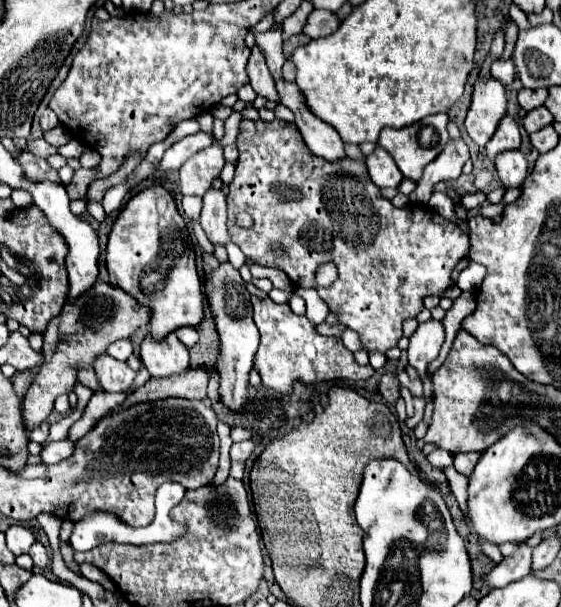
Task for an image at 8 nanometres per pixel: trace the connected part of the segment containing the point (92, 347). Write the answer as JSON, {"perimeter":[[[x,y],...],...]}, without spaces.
{"perimeter":[[[95,283],[95,287],[91,291],[87,291],[87,293],[83,293],[75,303],[65,305],[61,315],[57,315],[49,323],[49,327],[47,327],[47,331],[43,335],[43,357],[45,357],[45,363],[41,363],[39,371],[35,373],[35,383],[25,393],[25,399],[23,399],[23,405],[21,405],[25,429],[31,431],[31,429],[39,427],[49,417],[49,413],[53,411],[53,401],[57,399],[57,395],[71,393],[73,385],[77,383],[77,375],[75,375],[75,367],[77,365],[81,365],[81,367],[91,365],[93,357],[105,353],[107,347],[113,341],[131,337],[139,327],[147,327],[149,319],[151,319],[151,309],[149,307],[139,305],[129,293],[125,293],[125,291],[121,293],[119,287],[113,287],[113,285],[107,285],[107,283]]]}

